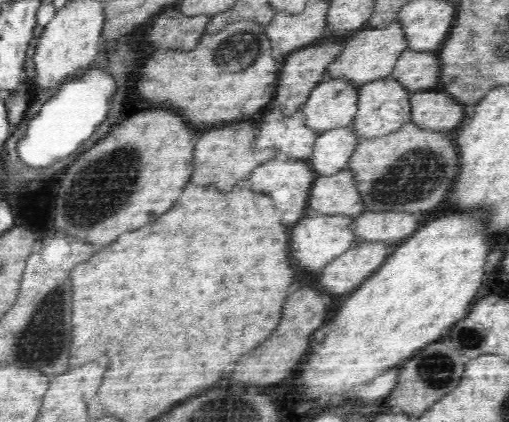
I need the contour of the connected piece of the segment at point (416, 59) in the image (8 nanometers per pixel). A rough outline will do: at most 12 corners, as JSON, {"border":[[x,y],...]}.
{"border":[[405,50],[391,77],[412,93],[439,80],[438,51]]}

